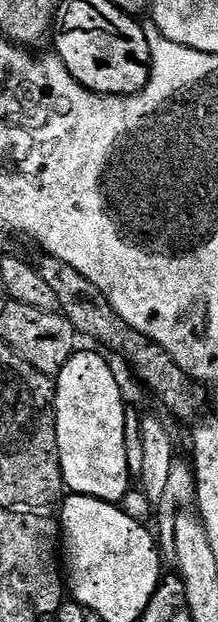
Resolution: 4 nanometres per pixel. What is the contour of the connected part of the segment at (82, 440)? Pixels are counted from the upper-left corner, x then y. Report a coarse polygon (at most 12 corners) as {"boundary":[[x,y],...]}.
{"boundary":[[76,351],[54,387],[70,493],[132,489],[126,401],[98,353]]}

